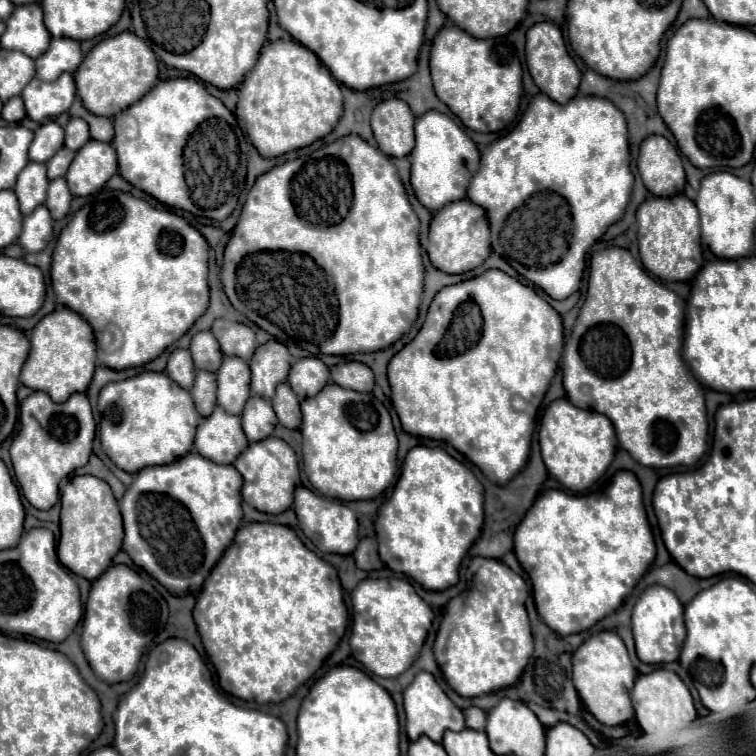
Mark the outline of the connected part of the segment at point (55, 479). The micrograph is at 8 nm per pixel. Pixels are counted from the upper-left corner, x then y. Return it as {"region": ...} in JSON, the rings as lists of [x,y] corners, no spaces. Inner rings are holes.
{"region":[[[34,391],[20,405],[18,433],[10,447],[12,467],[22,487],[24,497],[36,509],[50,509],[60,495],[60,481],[78,467],[88,463],[92,455],[92,441],[96,423],[90,401],[84,393],[74,393],[66,403],[54,403],[46,393]]]}

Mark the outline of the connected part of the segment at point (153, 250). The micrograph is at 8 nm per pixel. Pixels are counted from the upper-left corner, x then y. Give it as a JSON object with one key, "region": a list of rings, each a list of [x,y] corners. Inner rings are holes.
{"region":[[[102,189],[62,229],[52,255],[52,289],[58,303],[84,317],[96,335],[98,361],[122,371],[142,367],[178,341],[210,303],[208,291],[208,243],[186,219],[160,211],[144,199],[124,191]]]}

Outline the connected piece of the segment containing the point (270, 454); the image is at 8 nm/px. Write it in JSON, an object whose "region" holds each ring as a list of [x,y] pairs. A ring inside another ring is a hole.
{"region":[[[272,435],[264,441],[250,443],[248,449],[236,459],[234,467],[244,477],[242,497],[250,507],[264,513],[282,513],[292,507],[294,489],[298,485],[298,459],[294,449],[286,441]]]}

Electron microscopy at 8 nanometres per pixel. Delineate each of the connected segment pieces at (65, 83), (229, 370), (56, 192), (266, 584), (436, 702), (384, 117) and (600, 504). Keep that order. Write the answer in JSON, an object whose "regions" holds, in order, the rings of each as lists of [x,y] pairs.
{"regions":[[[[62,73],[56,81],[50,83],[34,77],[22,91],[26,113],[34,121],[66,113],[74,101],[74,95],[76,95],[76,85],[70,73]]],[[[224,357],[216,373],[218,405],[232,415],[240,415],[250,397],[250,367],[240,357]]],[[[60,177],[56,181],[50,181],[46,207],[50,209],[50,213],[52,213],[54,219],[62,219],[68,213],[70,201],[72,201],[72,193],[70,193],[68,183],[64,181],[64,177]]],[[[248,523],[240,527],[232,545],[206,579],[194,607],[194,621],[218,673],[220,687],[244,701],[280,703],[288,699],[320,669],[347,631],[351,636],[354,611],[347,606],[348,596],[350,593],[343,589],[336,569],[306,549],[290,527],[274,523]]],[[[420,671],[414,681],[404,691],[404,711],[406,711],[406,731],[410,741],[416,741],[420,735],[430,737],[432,741],[440,743],[440,737],[444,731],[460,731],[464,729],[464,715],[462,711],[446,697],[446,693],[440,689],[440,685],[434,681],[434,677],[426,671]]],[[[388,99],[372,111],[378,149],[390,157],[406,157],[414,149],[414,115],[402,99]]],[[[618,471],[604,493],[572,495],[558,489],[542,493],[516,527],[513,550],[532,581],[536,609],[546,625],[560,635],[586,631],[622,605],[656,557],[656,545],[648,527],[636,475],[632,471]]]]}

